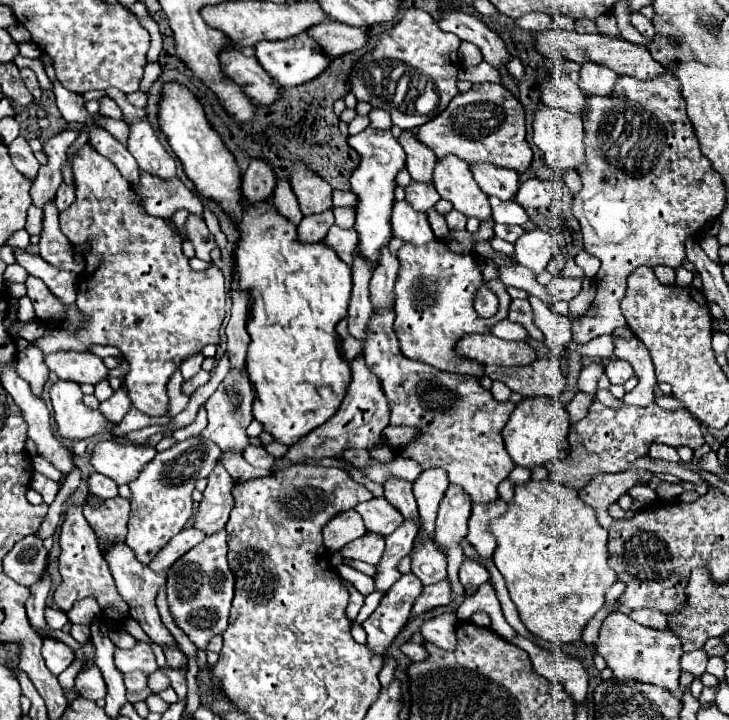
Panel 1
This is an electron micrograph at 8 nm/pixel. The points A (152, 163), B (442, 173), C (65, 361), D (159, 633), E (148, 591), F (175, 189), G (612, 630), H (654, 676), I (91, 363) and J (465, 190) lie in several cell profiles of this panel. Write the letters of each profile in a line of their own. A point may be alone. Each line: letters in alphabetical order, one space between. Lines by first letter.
A
B J
C I
D E
F
G H

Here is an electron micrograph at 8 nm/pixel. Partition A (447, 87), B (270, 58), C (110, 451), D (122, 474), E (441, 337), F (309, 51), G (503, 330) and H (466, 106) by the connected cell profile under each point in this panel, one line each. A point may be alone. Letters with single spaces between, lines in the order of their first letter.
A
B F
C D
E
G
H

